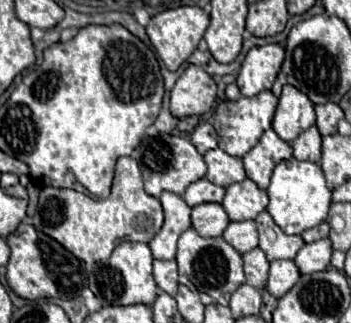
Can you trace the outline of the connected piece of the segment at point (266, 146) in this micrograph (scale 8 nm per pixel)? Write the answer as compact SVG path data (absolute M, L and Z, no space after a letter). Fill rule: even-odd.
M271 128L263 132L259 142L243 156L247 178L251 178L261 190L269 186L275 164L291 158L291 146L283 142Z

